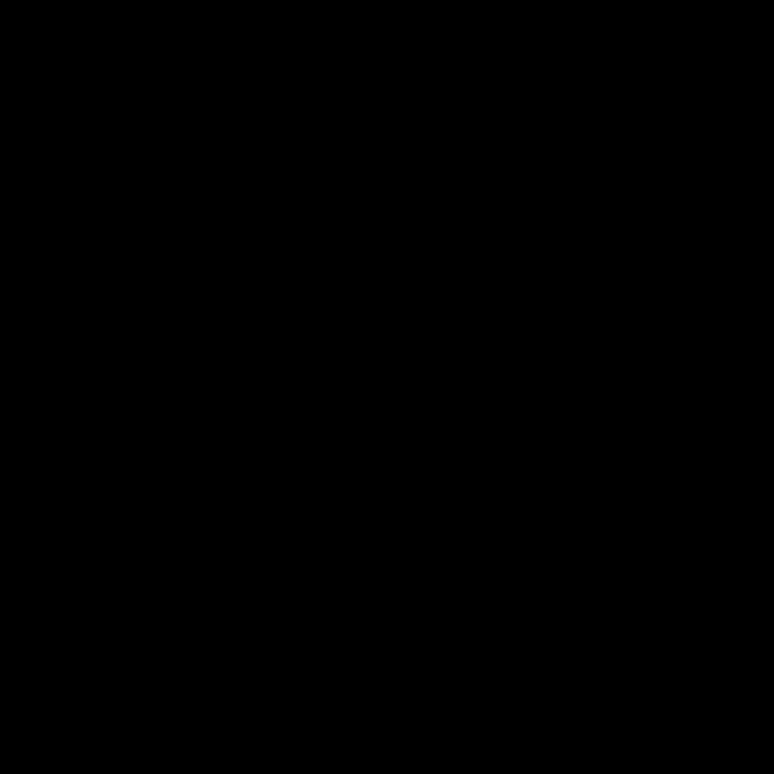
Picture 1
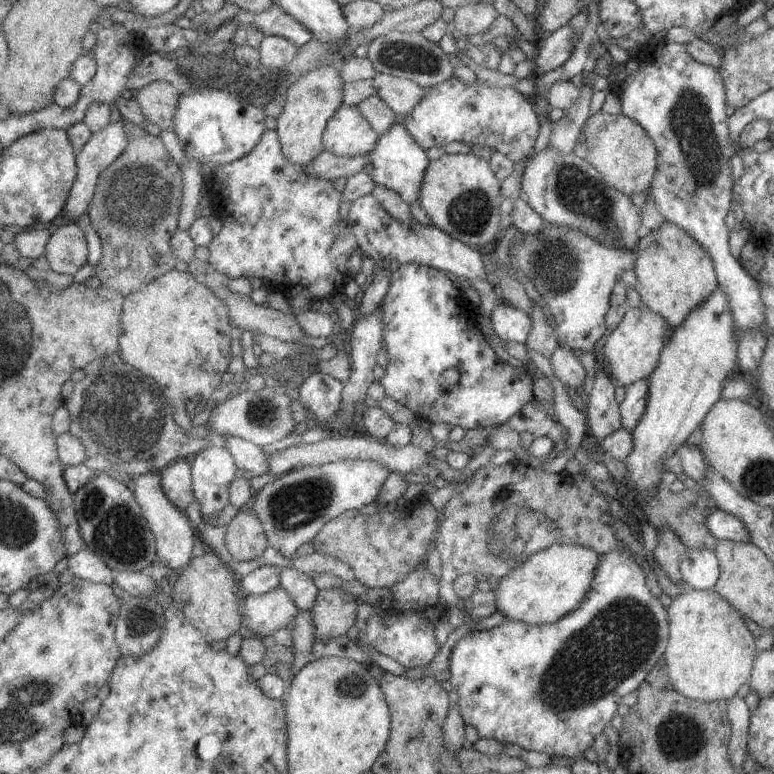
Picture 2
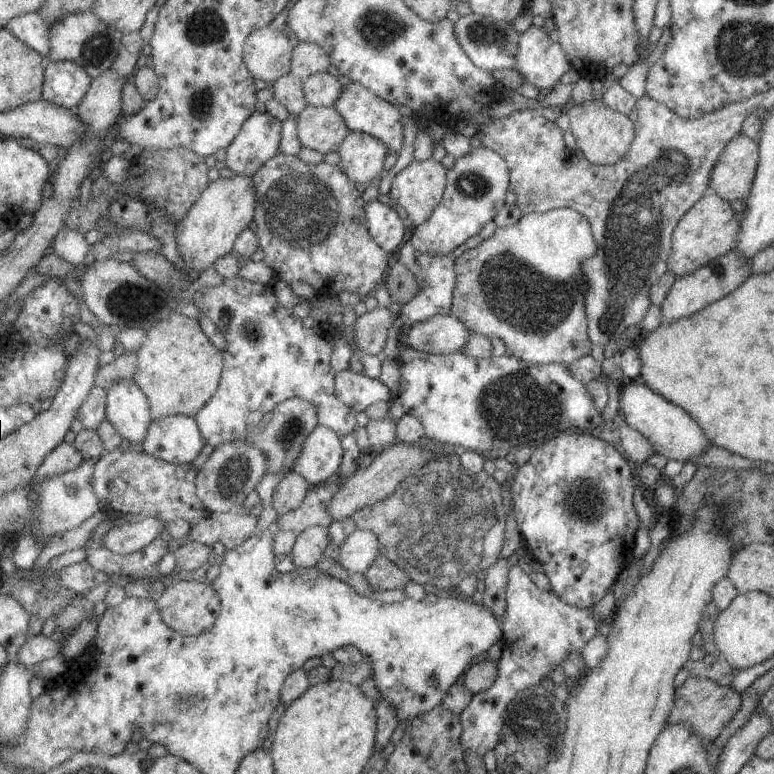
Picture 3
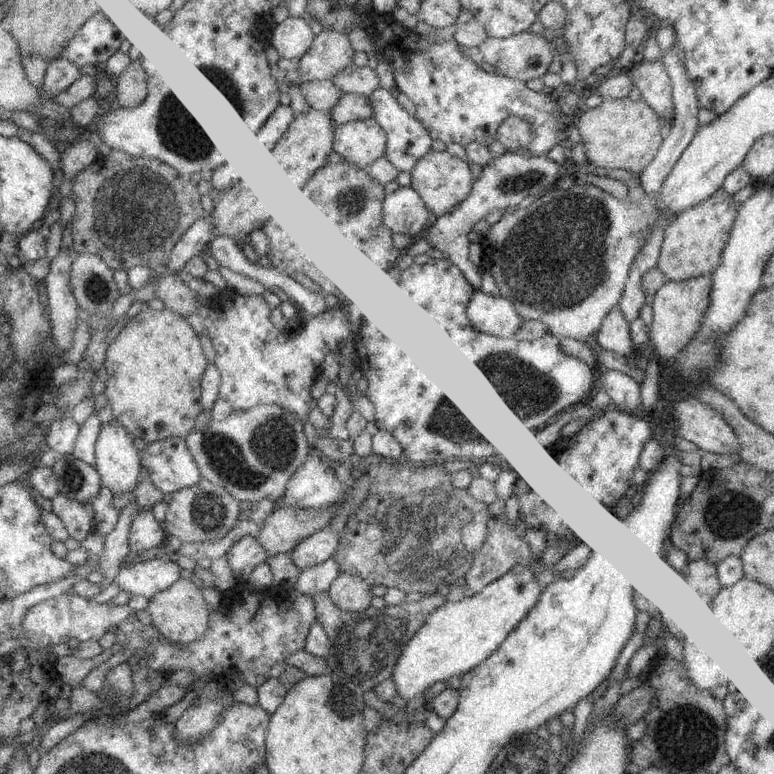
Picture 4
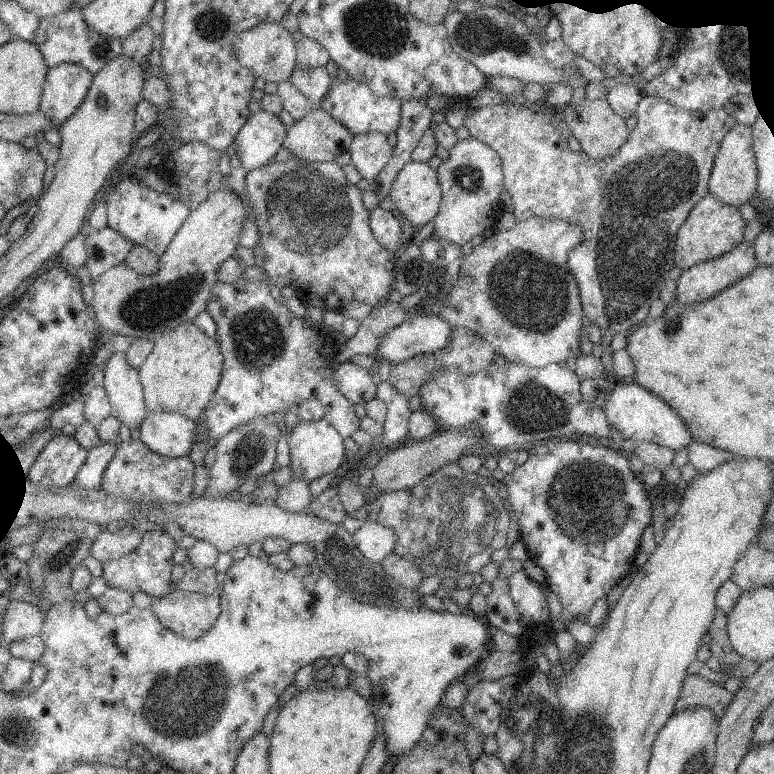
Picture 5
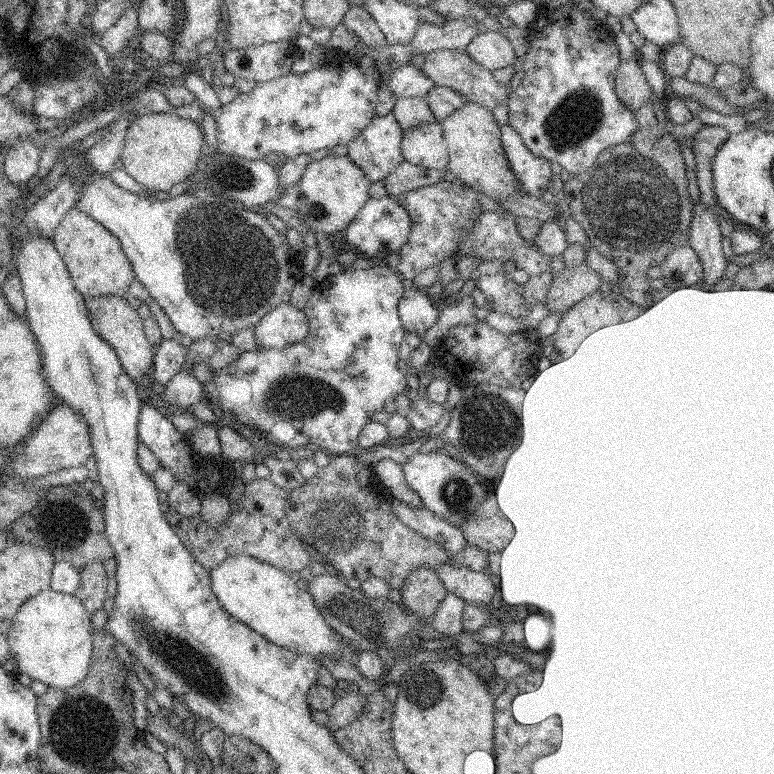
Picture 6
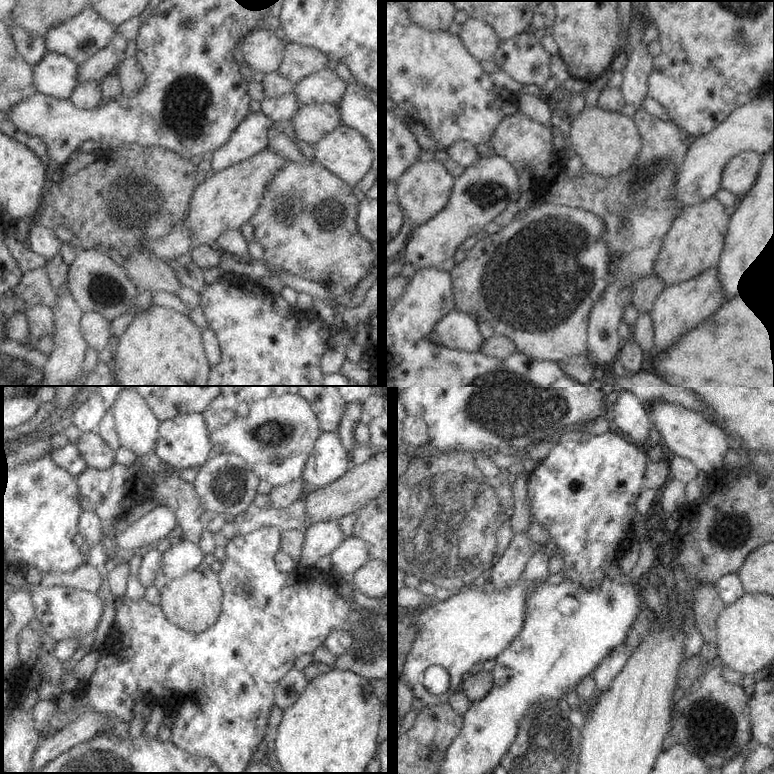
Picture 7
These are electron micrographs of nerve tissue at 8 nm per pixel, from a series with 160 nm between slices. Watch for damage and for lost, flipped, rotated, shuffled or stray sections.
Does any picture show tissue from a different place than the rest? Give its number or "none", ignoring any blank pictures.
none

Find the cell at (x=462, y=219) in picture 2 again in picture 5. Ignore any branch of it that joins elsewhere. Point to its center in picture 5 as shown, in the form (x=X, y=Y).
(x=415, y=191)

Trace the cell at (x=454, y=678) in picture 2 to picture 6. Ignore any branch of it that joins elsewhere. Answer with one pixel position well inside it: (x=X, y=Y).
(x=165, y=612)

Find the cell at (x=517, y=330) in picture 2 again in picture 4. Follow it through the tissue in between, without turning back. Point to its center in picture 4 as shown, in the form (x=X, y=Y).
(x=493, y=316)

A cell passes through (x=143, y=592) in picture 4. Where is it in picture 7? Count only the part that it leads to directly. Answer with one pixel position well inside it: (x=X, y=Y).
(x=184, y=557)

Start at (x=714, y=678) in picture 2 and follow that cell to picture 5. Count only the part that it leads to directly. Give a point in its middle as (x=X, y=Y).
(x=764, y=620)

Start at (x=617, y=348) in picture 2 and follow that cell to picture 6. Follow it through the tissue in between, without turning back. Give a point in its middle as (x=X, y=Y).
(x=114, y=318)

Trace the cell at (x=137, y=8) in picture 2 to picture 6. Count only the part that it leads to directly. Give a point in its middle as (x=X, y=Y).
(x=657, y=19)

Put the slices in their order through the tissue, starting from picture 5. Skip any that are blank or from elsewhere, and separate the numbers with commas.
5, 3, 7, 4, 6, 2

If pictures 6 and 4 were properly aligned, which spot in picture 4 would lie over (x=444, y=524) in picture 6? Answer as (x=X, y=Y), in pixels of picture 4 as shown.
(x=316, y=537)

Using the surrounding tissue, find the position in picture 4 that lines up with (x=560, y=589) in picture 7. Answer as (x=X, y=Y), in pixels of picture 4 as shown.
(x=537, y=600)

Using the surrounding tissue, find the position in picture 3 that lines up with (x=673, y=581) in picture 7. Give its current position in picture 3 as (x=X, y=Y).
(x=662, y=581)

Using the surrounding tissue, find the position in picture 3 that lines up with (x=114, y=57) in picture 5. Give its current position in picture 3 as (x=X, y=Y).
(x=114, y=57)

